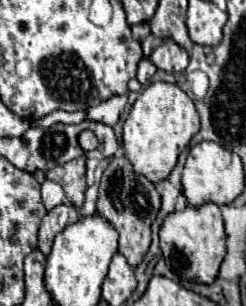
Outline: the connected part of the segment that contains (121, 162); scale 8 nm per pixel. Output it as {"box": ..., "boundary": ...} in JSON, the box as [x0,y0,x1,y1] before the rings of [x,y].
{"box":[98,156,160,268],"boundary":[[[114,156],[110,166],[104,170],[98,190],[98,214],[104,216],[120,234],[118,252],[126,256],[128,264],[136,268],[150,246],[150,224],[160,210],[160,194],[156,192],[154,184],[136,174],[126,156]]]}

